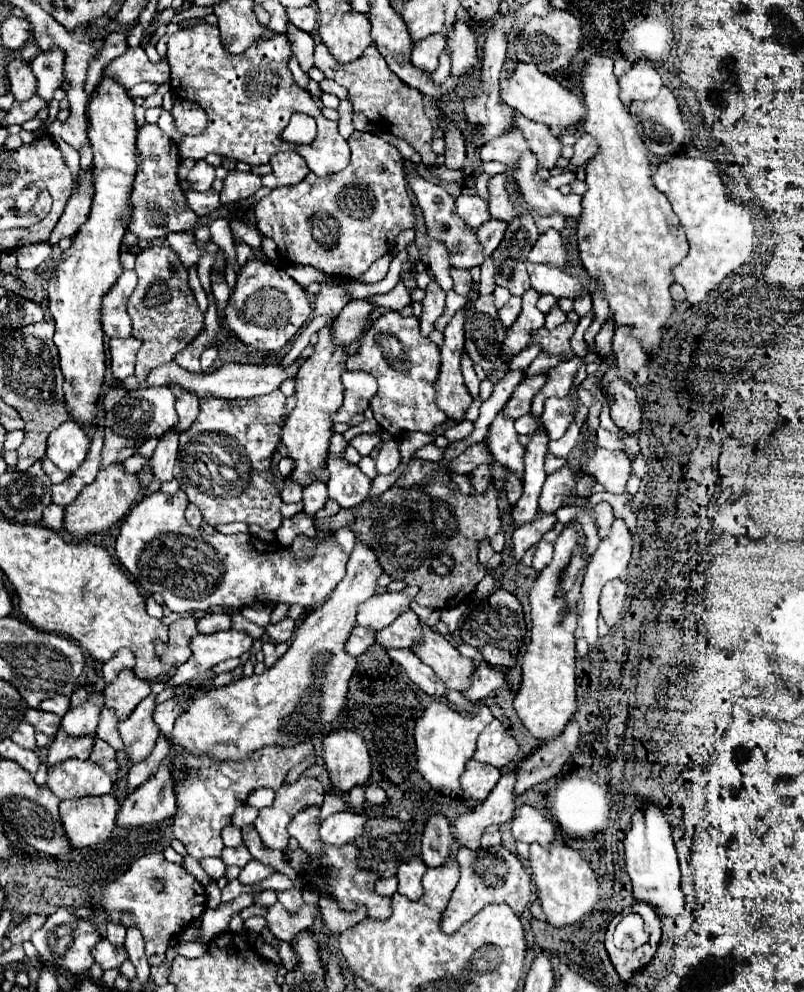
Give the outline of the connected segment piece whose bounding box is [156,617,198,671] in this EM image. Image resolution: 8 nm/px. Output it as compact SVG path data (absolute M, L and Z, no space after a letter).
M184 617L168 627L168 641L156 643L156 655L162 663L168 663L174 671L190 657L190 639L196 635L196 619Z

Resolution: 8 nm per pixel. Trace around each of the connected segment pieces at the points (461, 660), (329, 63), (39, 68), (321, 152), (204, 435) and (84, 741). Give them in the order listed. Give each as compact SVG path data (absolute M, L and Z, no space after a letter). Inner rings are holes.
M424 625L424 645L416 645L414 653L446 683L448 689L464 691L470 687L470 675L476 665L470 657L462 657L440 633Z
M316 43L314 47L314 63L316 67L332 81L336 81L338 85L344 85L348 89L348 101L352 103L356 113L364 113L366 119L384 129L390 131L392 135L408 141L420 155L424 165L432 165L434 163L434 153L430 149L430 141L432 141L432 123L424 113L424 105L422 105L422 93L406 87L386 65L384 57L380 55L380 51L370 45L360 59L348 63L348 65L340 65L334 61L334 57L330 55L328 47L324 43Z
M52 49L48 53L38 53L32 61L32 71L38 79L38 95L50 101L54 91L60 87L60 69L64 67L64 53L60 49Z
M200 23L192 29L182 29L170 37L166 59L170 63L170 87L174 97L198 103L208 115L208 127L202 135L182 139L178 143L182 159L204 159L210 153L244 161L248 165L268 163L278 151L290 149L278 135L288 125L294 111L308 113L318 123L318 137L312 145L292 145L316 175L330 175L342 171L350 161L350 147L338 133L336 121L328 121L316 107L308 91L302 91L288 69L290 43L284 35L270 41L256 41L240 55L230 55L222 41L218 27Z
M280 389L252 399L216 399L202 397L200 399L200 415L194 425L180 435L178 461L174 469L174 479L180 483L180 489L188 495L192 503L196 503L202 511L202 517L210 523L232 523L242 521L246 525L256 523L266 531L276 531L282 523L280 515L280 491L276 489L276 477L272 471L272 455L280 443L282 427L280 419L284 417L286 397Z
M58 729L54 741L48 747L48 765L56 765L66 759L88 759L94 747L94 735L88 737L68 737L62 729Z

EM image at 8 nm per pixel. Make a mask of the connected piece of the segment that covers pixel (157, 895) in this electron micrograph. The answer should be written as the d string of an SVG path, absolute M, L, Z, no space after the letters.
M148 853L132 863L132 867L114 881L102 885L102 901L108 919L114 923L136 925L146 943L146 957L150 965L160 965L168 949L170 937L182 933L206 909L206 889L182 865L170 863L162 853Z

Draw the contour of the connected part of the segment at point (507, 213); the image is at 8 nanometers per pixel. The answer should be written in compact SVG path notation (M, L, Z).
M494 175L488 181L488 193L490 193L490 197L488 197L488 209L490 209L490 215L494 219L510 223L520 213L518 213L518 207L514 205L514 197L508 197L506 181L508 181L506 175Z

